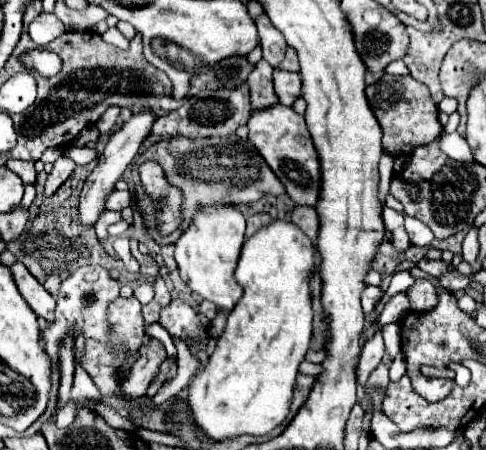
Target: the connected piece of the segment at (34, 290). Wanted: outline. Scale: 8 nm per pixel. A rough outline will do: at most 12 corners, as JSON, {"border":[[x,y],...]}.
{"border":[[18,261],[12,267],[20,295],[32,311],[54,321],[56,299]]}

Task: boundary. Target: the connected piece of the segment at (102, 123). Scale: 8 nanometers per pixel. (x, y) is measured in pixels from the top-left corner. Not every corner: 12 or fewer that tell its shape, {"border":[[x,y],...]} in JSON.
{"border":[[108,107],[98,119],[100,133],[110,133],[116,125],[118,107]]}

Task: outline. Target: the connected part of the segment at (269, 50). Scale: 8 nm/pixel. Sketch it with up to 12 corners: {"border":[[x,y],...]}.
{"border":[[266,15],[256,17],[264,59],[272,67],[288,45]]}

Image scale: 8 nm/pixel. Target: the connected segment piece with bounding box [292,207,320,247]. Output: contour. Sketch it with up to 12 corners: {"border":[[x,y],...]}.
{"border":[[296,207],[292,221],[316,247],[320,229],[318,213],[310,207]]}

